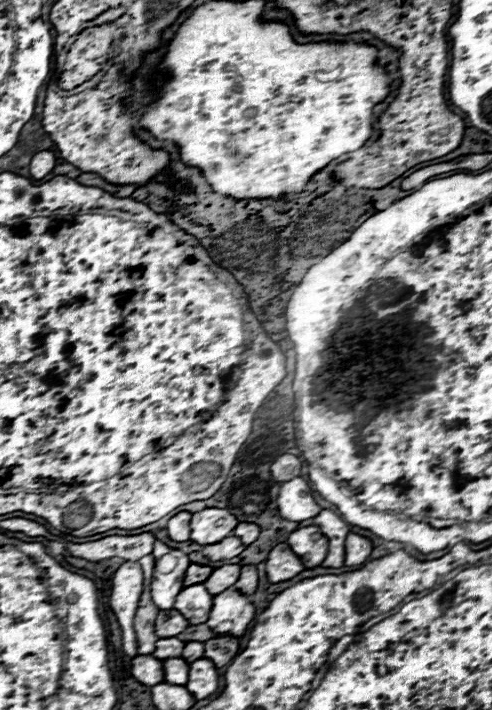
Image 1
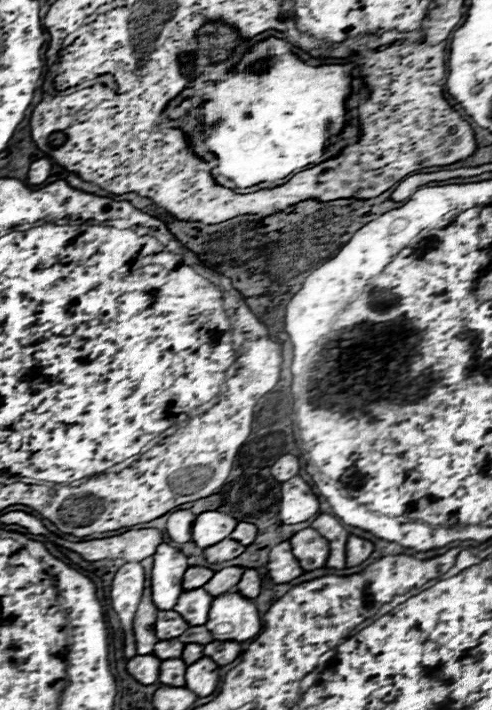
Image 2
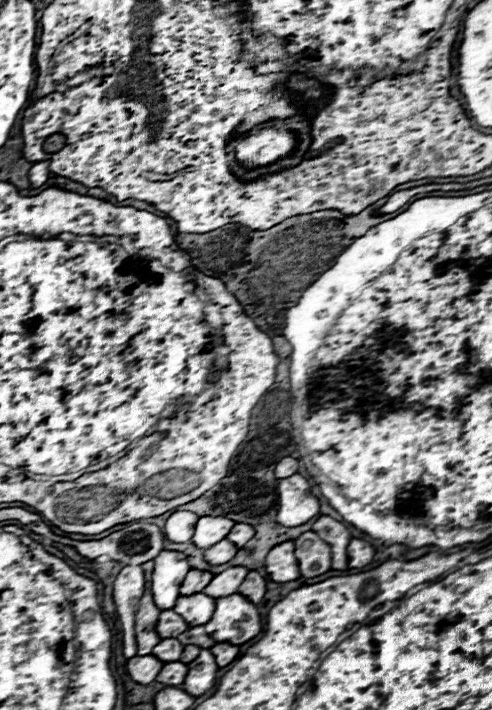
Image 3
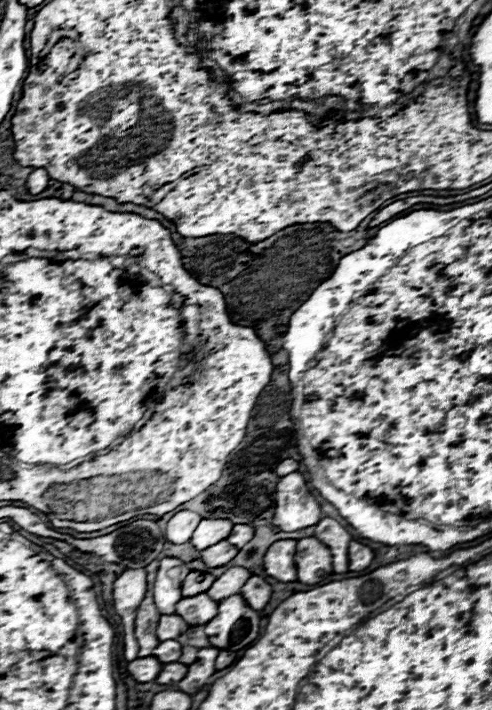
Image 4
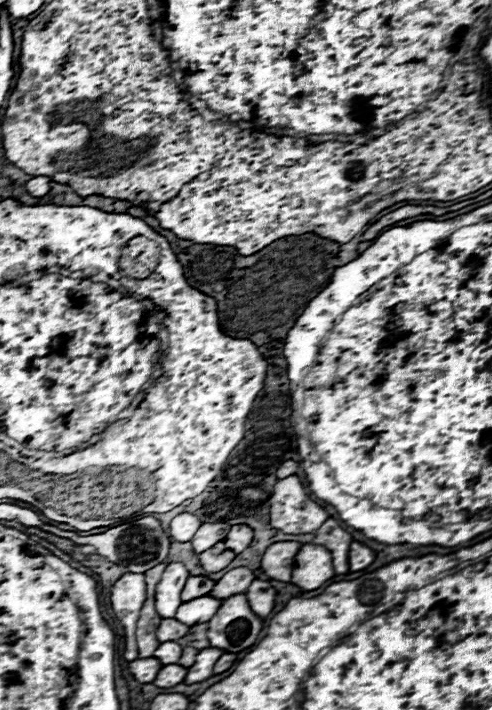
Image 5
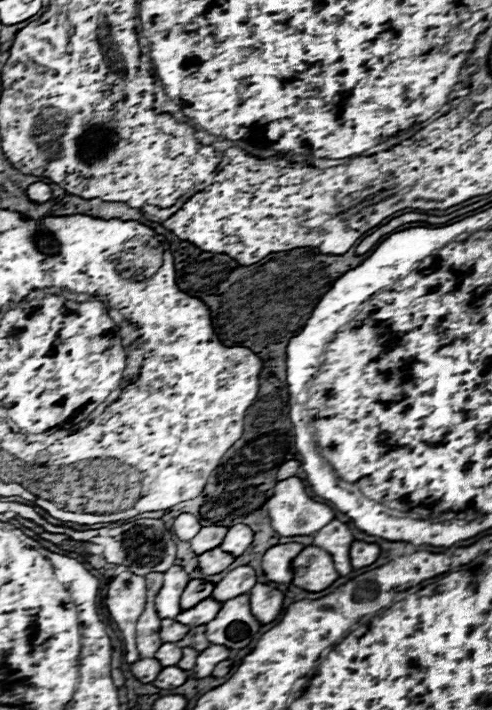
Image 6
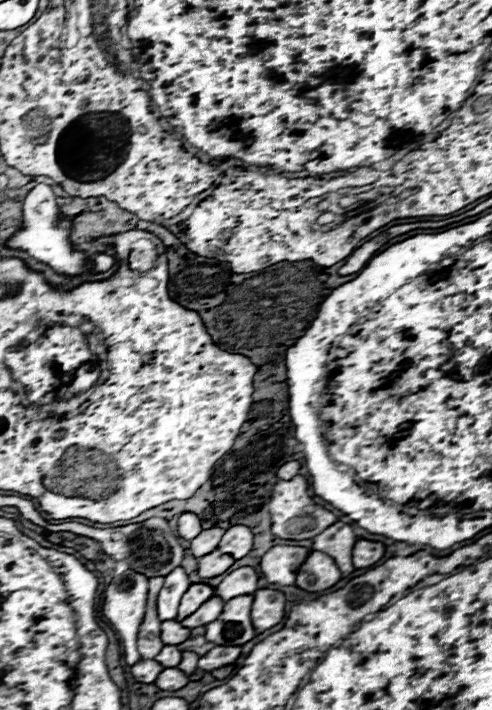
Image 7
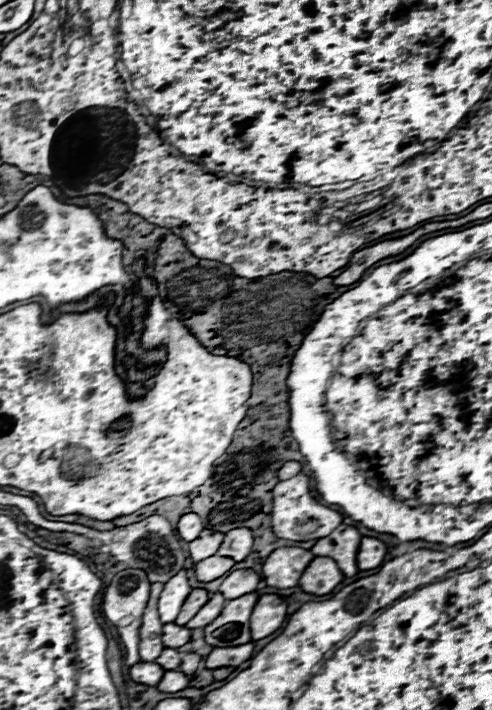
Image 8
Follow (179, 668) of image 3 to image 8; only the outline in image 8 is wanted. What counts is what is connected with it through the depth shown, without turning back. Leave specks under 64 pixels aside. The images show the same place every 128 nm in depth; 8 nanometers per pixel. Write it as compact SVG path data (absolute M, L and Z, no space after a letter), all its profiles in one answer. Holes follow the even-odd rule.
M174 670L174 672L164 672L164 676L162 676L162 680L156 684L156 688L158 688L160 692L180 692L180 690L188 688L188 682L190 682L190 678L188 678L186 674Z

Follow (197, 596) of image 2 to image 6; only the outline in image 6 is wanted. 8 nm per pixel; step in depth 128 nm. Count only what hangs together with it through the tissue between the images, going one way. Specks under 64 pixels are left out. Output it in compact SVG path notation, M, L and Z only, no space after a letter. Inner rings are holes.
M206 598L206 600L202 600L200 604L196 604L194 608L184 610L176 620L178 620L180 624L190 626L190 628L202 626L202 624L208 624L210 620L214 620L214 616L220 612L220 608L222 608L222 602L218 602L218 600L214 600L214 598Z

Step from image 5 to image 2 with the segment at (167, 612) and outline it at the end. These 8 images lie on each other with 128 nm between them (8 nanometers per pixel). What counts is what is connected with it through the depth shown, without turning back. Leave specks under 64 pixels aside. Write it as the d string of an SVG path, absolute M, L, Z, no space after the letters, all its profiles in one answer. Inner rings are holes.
M160 544L154 554L152 568L152 600L158 610L172 610L182 590L182 576L186 572L186 556L168 546Z

